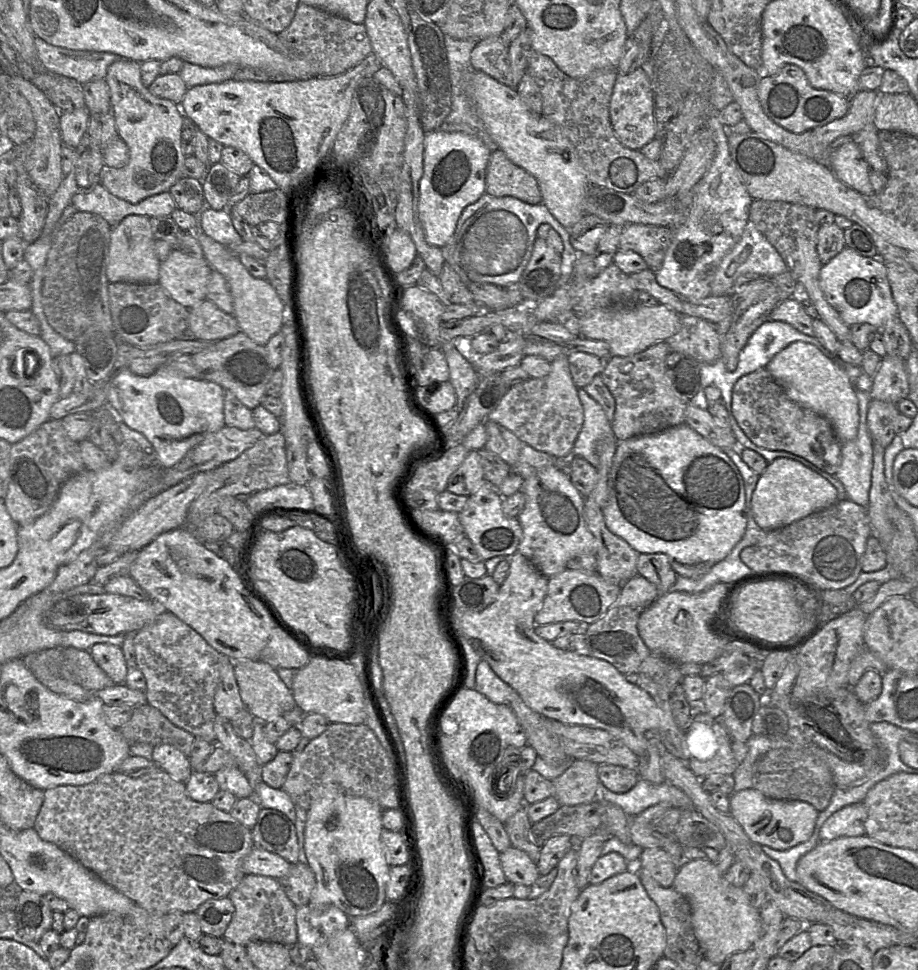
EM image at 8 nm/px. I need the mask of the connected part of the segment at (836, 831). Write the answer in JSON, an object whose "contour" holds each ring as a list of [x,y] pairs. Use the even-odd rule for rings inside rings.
{"contour":[[[862,802],[843,807],[825,821],[819,832],[819,842],[865,836],[867,817],[868,812]]]}

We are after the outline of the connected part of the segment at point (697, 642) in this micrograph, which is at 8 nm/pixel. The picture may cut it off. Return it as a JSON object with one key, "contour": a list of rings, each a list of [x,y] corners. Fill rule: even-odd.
{"contour":[[[718,583],[699,593],[687,593],[672,589],[660,594],[657,599],[640,614],[637,623],[639,635],[650,652],[664,656],[679,665],[688,662],[703,665],[718,658],[728,642],[712,635],[708,631],[706,624],[708,619],[716,611],[725,591],[726,584]]]}

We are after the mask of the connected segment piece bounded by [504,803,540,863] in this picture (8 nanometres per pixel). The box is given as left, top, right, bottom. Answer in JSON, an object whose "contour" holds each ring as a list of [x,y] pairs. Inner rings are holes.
{"contour":[[[524,803],[504,824],[511,846],[524,851],[532,861],[537,863],[540,847],[538,847],[530,837],[532,823],[528,818],[527,806],[528,805]]]}

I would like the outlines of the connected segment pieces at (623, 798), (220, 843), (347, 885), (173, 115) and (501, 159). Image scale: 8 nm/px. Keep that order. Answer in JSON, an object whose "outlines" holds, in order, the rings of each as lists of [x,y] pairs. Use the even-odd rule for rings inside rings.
{"outlines":[[[[639,779],[638,783],[626,793],[613,793],[600,783],[596,790],[595,801],[614,804],[628,816],[636,816],[660,802],[670,802],[675,808],[693,809],[693,804],[686,794],[667,780],[654,784]]],[[[162,769],[139,777],[130,777],[114,772],[100,776],[95,781],[81,786],[66,785],[49,788],[44,791],[44,803],[36,818],[34,829],[44,841],[62,849],[104,883],[130,898],[135,905],[159,916],[175,911],[182,913],[194,912],[207,900],[227,897],[245,877],[242,869],[243,861],[255,847],[252,829],[250,830],[242,825],[229,812],[217,809],[211,802],[202,803],[192,800],[187,793],[185,782],[174,780]]],[[[351,795],[319,799],[307,810],[305,860],[316,879],[310,907],[331,904],[348,917],[368,915],[382,907],[390,870],[380,839],[382,811],[378,802]]],[[[121,58],[113,62],[105,78],[109,90],[112,113],[119,137],[129,150],[128,163],[121,168],[106,168],[101,174],[100,183],[113,195],[137,203],[149,196],[169,191],[170,187],[184,177],[185,156],[181,149],[181,129],[183,113],[178,104],[154,96],[141,81],[140,63]]],[[[500,149],[493,150],[489,158],[485,193],[495,197],[514,197],[528,204],[542,201],[536,178],[512,163]]]]}

